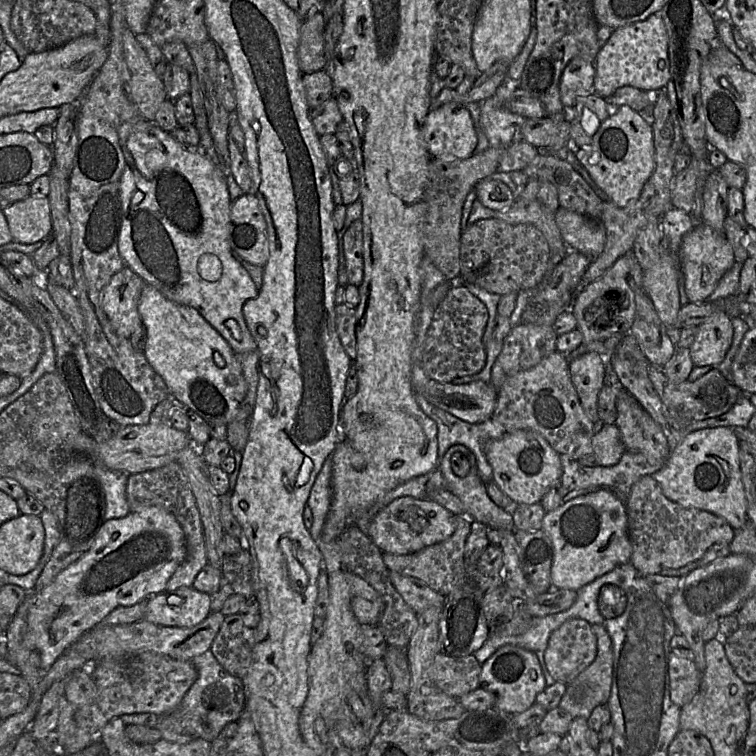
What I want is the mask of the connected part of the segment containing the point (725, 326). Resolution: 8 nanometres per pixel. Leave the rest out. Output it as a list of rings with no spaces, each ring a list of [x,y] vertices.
[[[723,312],[713,314],[698,326],[698,332],[689,347],[693,365],[717,365],[722,362],[732,338],[731,318]]]

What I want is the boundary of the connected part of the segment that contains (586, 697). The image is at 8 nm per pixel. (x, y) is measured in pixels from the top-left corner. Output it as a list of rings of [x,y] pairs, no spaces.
[[[602,624],[591,625],[597,638],[595,660],[571,683],[558,707],[573,718],[588,719],[594,708],[607,704],[613,680],[613,649],[609,634]]]

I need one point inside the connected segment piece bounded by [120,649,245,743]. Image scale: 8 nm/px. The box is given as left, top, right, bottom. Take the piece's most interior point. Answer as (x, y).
(216, 698)

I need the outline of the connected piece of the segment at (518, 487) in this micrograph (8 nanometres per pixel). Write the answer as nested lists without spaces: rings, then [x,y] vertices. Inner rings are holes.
[[[532,431],[506,432],[502,438],[486,443],[485,454],[492,468],[492,480],[517,505],[540,503],[562,476],[559,454],[542,436]]]

